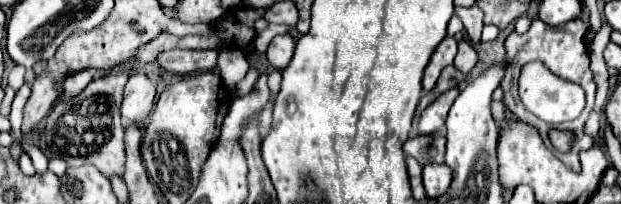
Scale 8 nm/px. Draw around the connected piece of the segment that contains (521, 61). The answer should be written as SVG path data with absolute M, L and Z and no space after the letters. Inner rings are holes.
M534 18L532 26L528 32L524 34L518 34L518 32L512 32L508 38L506 38L506 56L508 56L508 70L506 70L506 76L502 80L502 90L504 90L504 104L510 108L510 112L526 122L526 124L532 124L534 128L538 128L542 140L546 146L550 146L550 140L548 140L548 130L552 128L550 124L538 120L536 116L532 116L520 102L518 98L518 76L520 76L520 70L524 64L532 62L532 60L540 60L550 72L554 72L556 76L564 78L564 80L570 80L570 82L576 82L584 88L586 92L586 108L584 108L584 124L590 116L590 112L594 110L594 94L596 94L596 84L594 84L594 78L592 78L592 70L590 70L590 58L588 58L588 48L584 44L584 34L588 32L588 24L582 22L580 18L576 20L570 20L570 24L562 24L562 26L548 26L546 22Z

